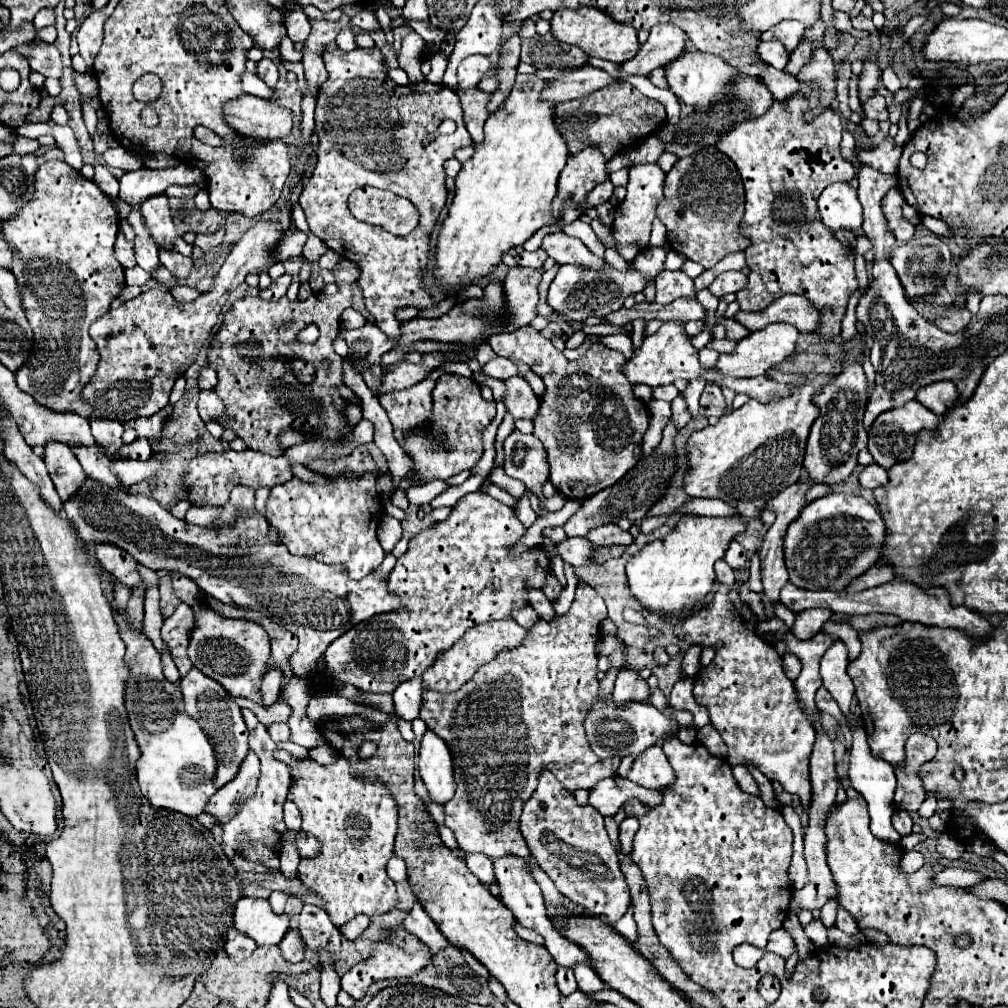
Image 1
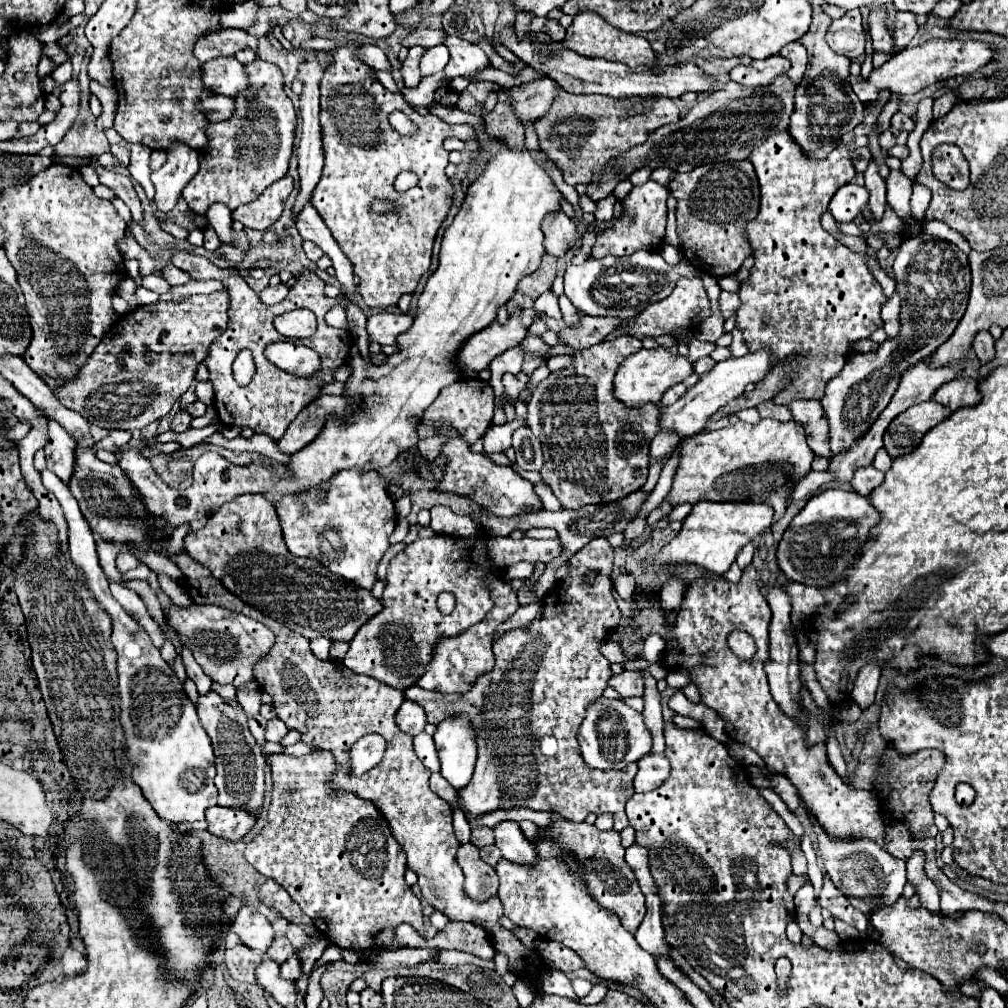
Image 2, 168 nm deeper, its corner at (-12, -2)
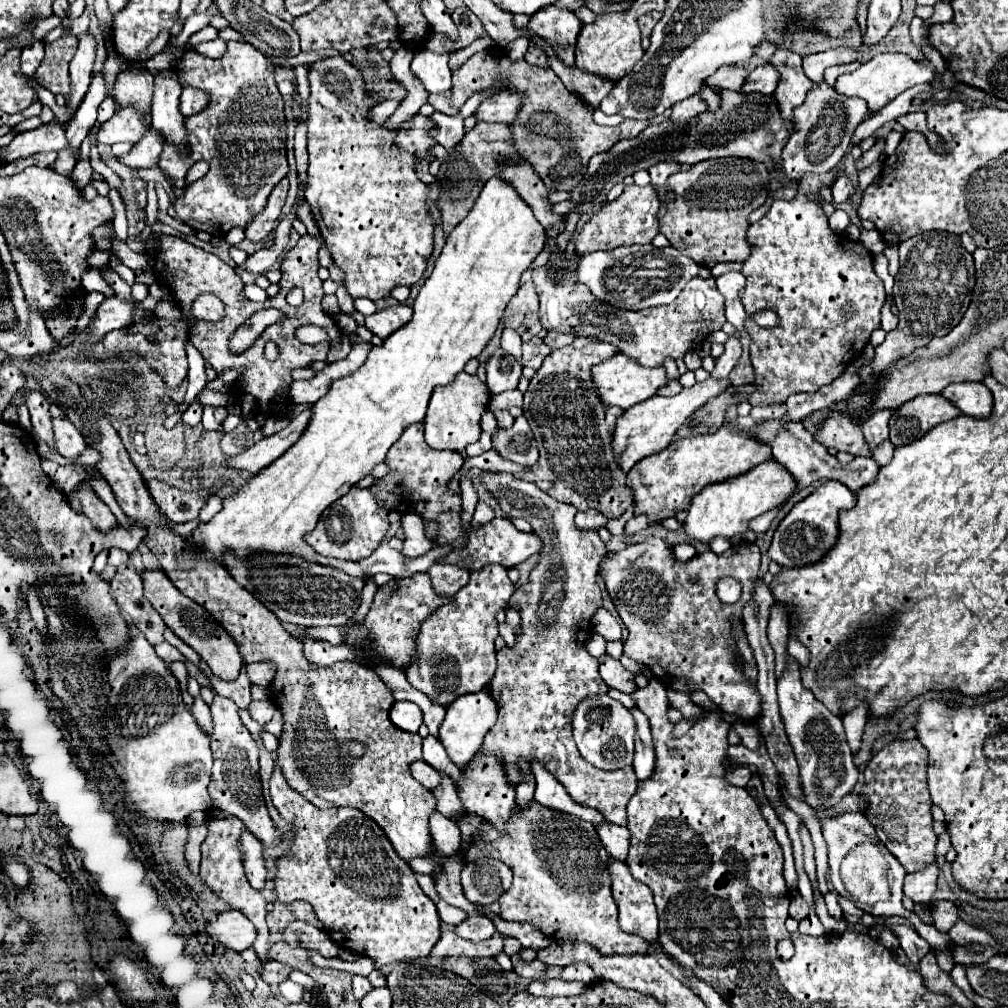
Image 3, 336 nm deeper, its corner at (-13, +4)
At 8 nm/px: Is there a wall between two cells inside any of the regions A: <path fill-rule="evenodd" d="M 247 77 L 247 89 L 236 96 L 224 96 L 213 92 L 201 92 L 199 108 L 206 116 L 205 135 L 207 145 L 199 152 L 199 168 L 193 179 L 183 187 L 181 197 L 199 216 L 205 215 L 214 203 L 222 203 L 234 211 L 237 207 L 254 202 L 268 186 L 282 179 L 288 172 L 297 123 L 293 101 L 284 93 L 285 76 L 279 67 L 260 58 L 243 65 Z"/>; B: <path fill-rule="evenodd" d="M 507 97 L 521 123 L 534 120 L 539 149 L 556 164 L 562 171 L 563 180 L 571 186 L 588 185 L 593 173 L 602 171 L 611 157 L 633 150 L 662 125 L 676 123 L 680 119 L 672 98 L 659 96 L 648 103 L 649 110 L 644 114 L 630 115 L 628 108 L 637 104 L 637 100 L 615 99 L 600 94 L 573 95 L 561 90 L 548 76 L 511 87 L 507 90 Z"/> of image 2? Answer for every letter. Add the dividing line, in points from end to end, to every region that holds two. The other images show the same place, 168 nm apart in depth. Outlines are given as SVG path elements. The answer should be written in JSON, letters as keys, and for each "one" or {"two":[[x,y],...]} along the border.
{"A":{"two":[[233,96],[233,111],[231,114],[223,120],[208,121]]},"B":{"two":[[559,86],[554,92],[553,100],[546,112],[534,120]]}}

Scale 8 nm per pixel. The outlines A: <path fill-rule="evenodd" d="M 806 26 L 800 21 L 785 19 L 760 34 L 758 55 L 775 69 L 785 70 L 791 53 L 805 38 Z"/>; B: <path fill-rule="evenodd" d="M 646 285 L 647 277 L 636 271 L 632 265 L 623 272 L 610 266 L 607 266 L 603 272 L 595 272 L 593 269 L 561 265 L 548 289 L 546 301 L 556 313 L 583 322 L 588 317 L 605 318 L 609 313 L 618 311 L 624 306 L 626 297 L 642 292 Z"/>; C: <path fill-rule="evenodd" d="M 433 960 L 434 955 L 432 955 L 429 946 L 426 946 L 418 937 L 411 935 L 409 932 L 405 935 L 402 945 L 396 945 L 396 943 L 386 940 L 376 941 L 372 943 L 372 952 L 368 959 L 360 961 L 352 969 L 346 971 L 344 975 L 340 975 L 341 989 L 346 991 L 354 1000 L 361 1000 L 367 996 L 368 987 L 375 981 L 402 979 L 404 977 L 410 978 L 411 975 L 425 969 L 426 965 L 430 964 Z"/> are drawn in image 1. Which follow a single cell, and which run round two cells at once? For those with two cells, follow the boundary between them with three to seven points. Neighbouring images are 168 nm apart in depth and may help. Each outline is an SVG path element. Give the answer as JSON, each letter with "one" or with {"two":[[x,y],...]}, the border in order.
{"A":{"two":[[761,41],[777,38],[790,54]]},"B":"one","C":"one"}

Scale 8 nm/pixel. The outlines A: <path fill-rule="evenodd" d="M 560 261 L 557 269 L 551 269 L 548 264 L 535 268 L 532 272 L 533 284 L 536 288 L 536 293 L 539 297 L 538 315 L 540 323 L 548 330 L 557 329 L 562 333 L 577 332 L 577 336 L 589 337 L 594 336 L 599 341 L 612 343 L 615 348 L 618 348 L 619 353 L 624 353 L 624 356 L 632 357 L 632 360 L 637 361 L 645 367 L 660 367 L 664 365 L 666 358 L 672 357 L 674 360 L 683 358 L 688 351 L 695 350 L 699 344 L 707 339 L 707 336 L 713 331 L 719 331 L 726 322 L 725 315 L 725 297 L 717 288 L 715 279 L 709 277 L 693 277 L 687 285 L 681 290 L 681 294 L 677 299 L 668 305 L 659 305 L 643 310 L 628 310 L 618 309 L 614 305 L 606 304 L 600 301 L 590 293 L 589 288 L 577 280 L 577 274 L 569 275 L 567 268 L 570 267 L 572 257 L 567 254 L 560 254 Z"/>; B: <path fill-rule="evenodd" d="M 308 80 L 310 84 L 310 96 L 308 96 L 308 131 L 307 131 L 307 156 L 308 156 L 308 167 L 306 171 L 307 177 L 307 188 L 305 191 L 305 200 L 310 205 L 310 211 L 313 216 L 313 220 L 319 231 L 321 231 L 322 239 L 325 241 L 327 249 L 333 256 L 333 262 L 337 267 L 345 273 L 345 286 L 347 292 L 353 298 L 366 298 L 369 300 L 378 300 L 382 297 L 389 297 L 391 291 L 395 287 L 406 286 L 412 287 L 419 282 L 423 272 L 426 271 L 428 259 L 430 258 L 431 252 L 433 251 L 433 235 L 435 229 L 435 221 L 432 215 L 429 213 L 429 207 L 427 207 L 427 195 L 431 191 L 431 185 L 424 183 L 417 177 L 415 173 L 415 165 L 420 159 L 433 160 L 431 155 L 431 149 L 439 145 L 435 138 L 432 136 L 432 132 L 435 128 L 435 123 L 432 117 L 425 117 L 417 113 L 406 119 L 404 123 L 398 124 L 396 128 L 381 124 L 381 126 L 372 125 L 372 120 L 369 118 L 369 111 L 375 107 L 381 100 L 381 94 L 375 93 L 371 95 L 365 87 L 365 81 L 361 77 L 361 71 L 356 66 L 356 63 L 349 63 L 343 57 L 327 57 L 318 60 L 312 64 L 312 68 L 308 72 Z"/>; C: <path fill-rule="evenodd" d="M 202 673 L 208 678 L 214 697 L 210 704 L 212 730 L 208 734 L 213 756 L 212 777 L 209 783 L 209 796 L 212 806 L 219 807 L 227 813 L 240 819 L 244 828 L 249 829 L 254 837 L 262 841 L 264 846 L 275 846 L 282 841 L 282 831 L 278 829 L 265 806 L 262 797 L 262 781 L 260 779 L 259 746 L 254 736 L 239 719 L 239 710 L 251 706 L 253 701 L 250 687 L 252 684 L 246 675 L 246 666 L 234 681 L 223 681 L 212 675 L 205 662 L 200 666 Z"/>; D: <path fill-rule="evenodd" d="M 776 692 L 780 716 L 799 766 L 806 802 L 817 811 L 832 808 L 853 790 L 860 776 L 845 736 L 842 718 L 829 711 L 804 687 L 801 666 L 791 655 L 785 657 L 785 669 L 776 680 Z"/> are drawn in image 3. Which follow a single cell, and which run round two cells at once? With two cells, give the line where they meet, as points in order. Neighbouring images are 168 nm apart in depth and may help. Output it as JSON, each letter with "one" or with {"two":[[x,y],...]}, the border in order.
{"A":"one","B":"one","C":{"two":[[214,694],[218,693],[229,697],[240,707]]},"D":"one"}

